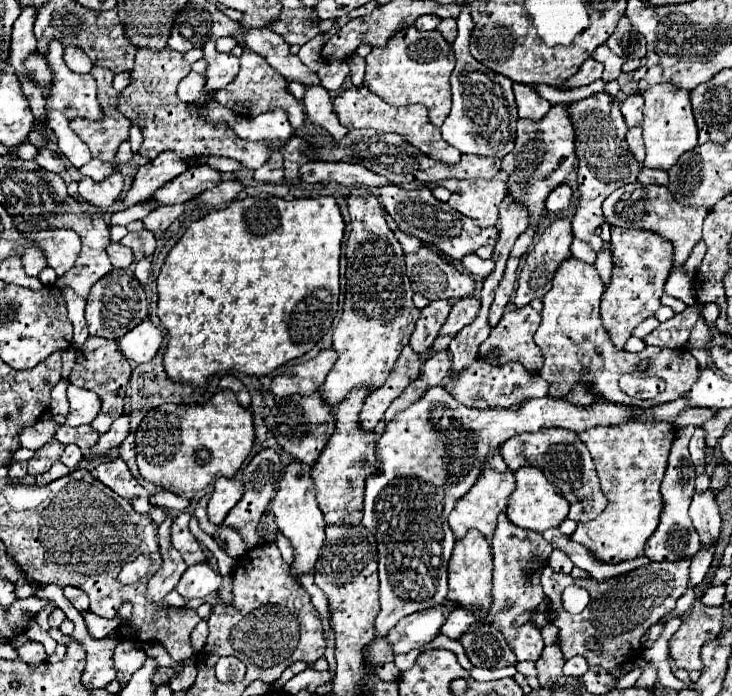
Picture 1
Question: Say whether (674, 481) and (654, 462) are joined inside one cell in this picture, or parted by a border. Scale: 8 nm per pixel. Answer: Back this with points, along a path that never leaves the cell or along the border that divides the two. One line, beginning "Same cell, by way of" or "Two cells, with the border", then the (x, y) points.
Two cells, with the border (646, 555), (645, 544), (657, 529), (661, 510), (663, 509), (660, 485), (668, 466), (668, 455), (676, 436), (676, 429)

